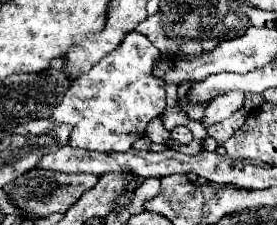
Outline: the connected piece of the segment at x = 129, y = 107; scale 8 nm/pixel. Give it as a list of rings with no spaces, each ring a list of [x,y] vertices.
[[[130,31],[124,41],[106,57],[102,57],[78,83],[72,83],[60,105],[54,109],[54,123],[66,123],[72,127],[68,145],[98,151],[98,153],[120,153],[128,151],[140,135],[144,135],[148,123],[166,107],[166,83],[154,75],[154,65],[162,59],[162,53],[150,43],[150,39],[138,31]]]

